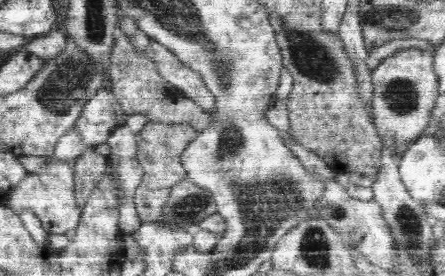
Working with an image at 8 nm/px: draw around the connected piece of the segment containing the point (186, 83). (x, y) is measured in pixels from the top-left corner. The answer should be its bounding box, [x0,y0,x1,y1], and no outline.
[148,39,215,112]

